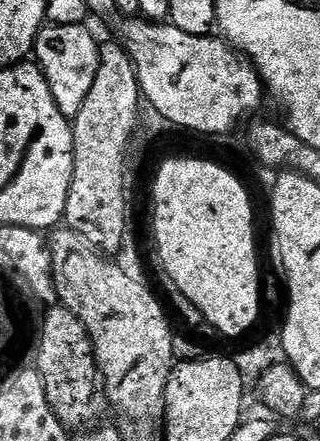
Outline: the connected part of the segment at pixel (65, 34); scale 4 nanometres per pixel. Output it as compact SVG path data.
M44 25L37 36L33 51L34 61L43 71L57 108L69 120L73 120L77 112L81 112L81 104L85 104L85 96L89 96L89 88L93 88L101 57L101 46L95 43L94 36L87 29L86 25Z

